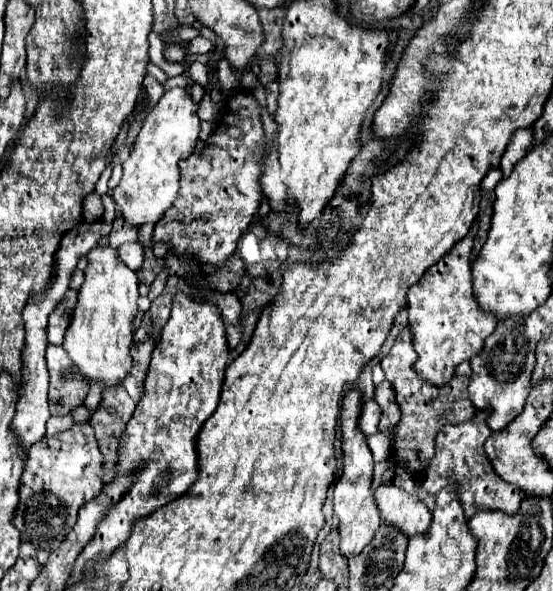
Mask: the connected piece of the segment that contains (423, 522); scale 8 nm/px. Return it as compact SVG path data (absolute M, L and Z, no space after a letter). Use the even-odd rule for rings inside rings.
M392 483L380 485L374 495L380 515L388 525L402 529L406 535L428 531L432 523L432 513L420 499L412 497Z

